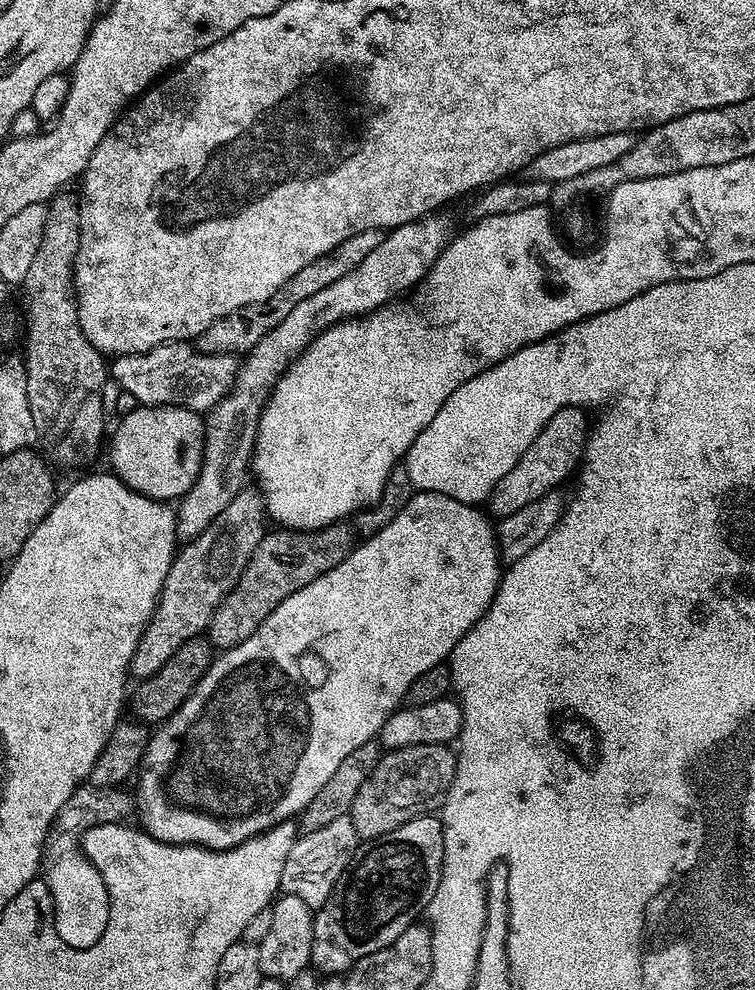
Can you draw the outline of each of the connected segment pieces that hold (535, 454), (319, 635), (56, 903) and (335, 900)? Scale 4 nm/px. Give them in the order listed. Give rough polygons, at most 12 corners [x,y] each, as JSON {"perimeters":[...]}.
{"perimeters":[[[563,408],[486,501],[503,518],[557,489],[584,459],[585,409]],[[416,490],[148,741],[143,831],[299,817],[484,616],[493,521]],[[83,836],[51,837],[52,936],[92,952],[117,905]],[[439,815],[351,857],[310,964],[347,973],[403,934],[442,870]]]}

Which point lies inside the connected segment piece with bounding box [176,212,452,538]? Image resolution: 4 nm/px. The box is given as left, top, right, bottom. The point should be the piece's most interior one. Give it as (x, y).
(403, 257)

